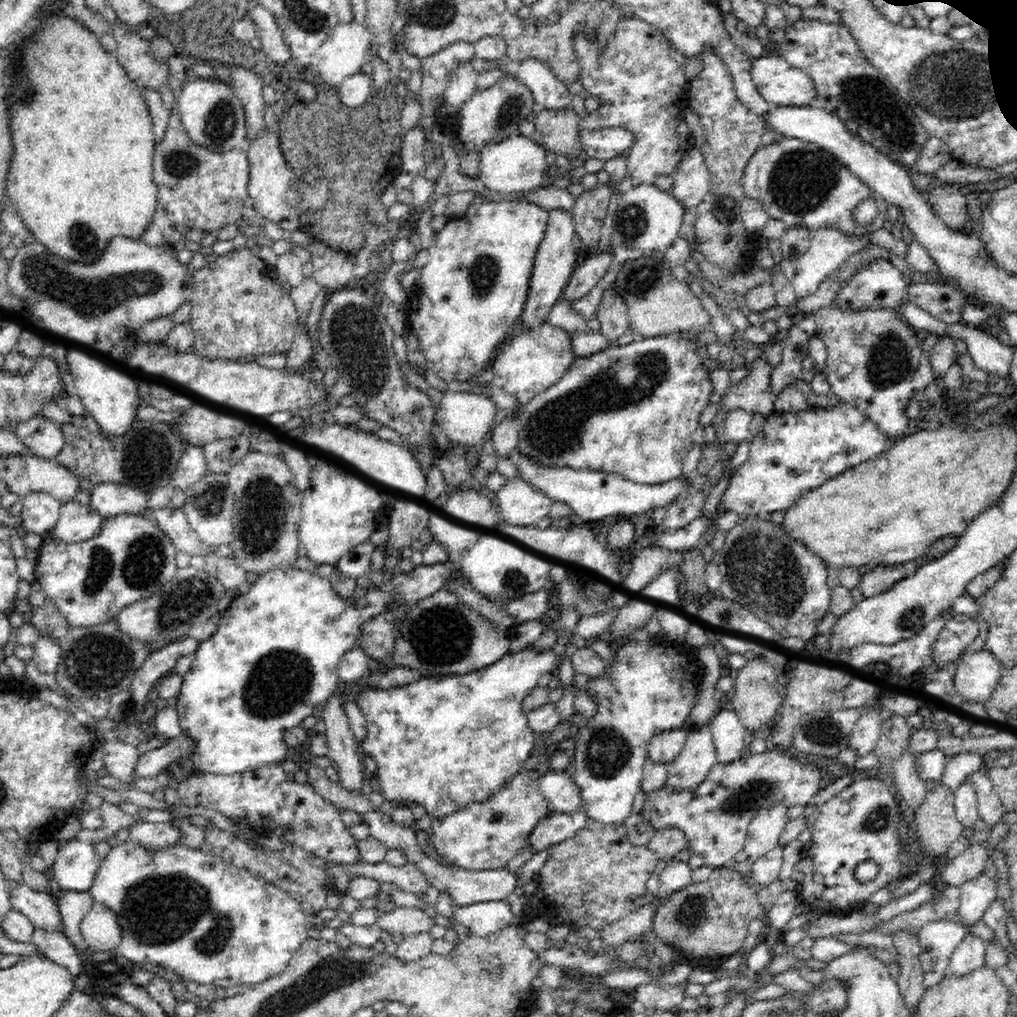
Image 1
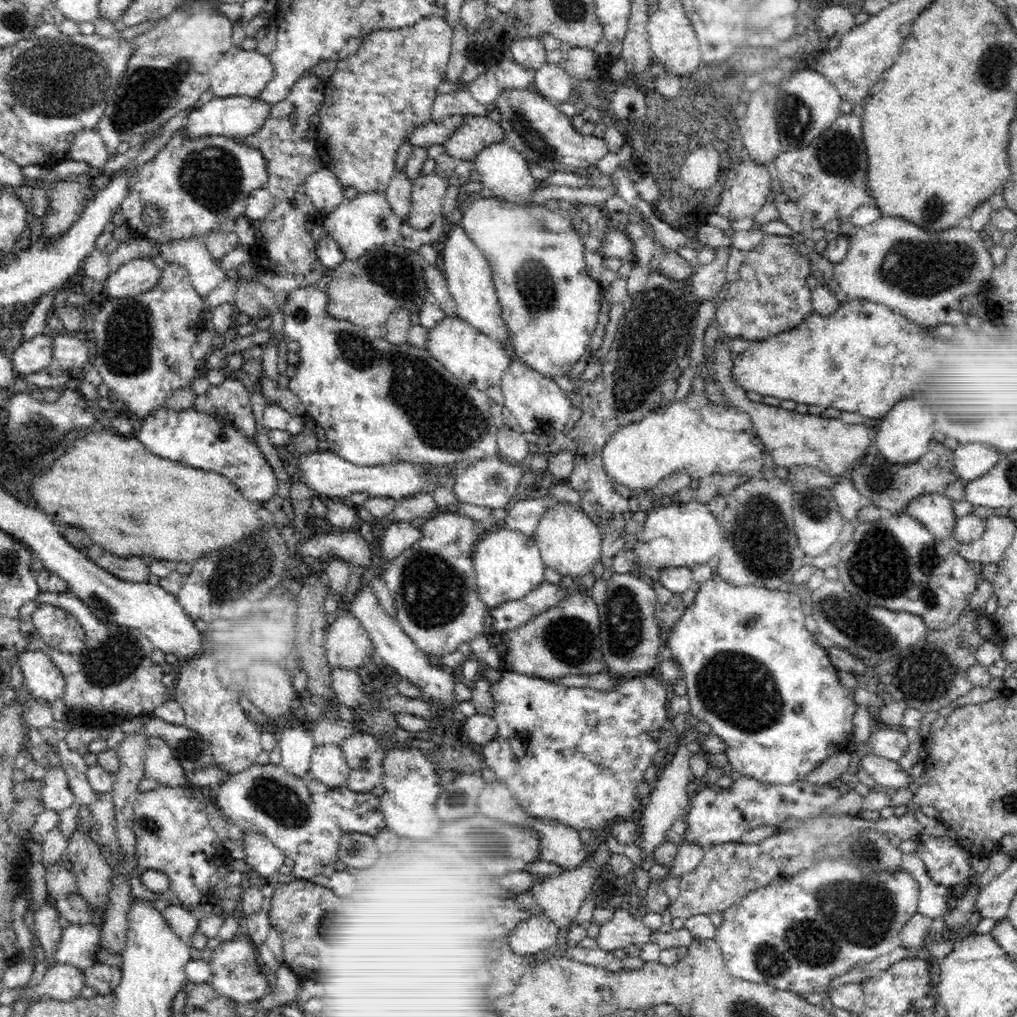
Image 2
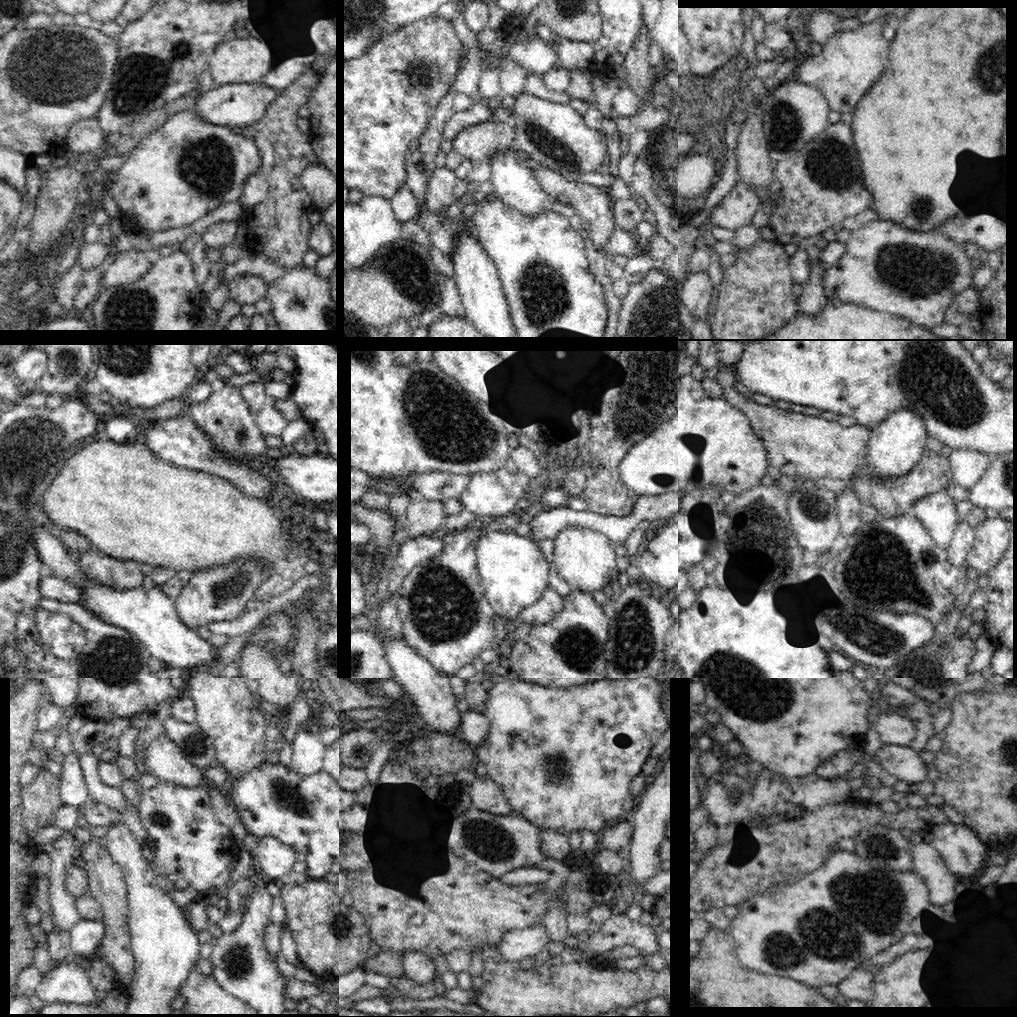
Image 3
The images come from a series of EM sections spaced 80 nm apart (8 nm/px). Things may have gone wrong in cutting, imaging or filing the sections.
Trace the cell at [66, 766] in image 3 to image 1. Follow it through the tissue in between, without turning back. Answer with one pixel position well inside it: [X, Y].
[991, 810]

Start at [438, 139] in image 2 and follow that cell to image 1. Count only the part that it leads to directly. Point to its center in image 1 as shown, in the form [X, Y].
[600, 144]

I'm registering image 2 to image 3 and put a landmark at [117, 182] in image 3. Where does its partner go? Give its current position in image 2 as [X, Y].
[120, 192]

